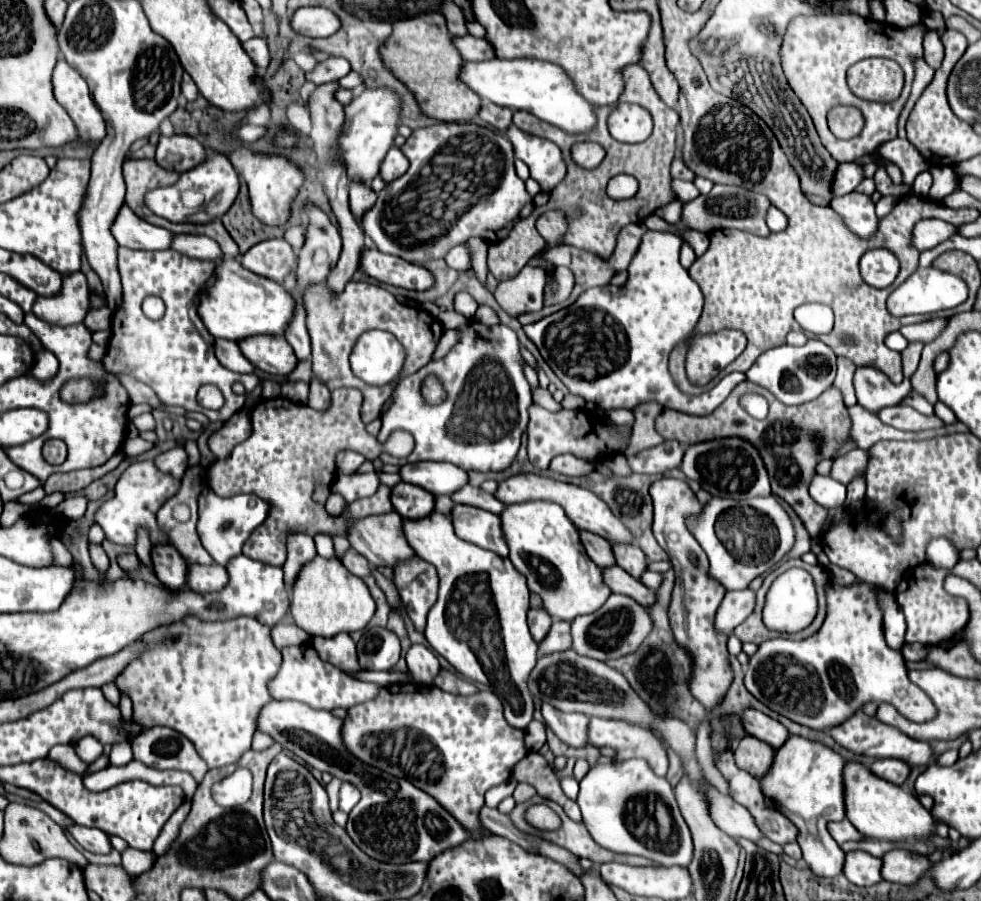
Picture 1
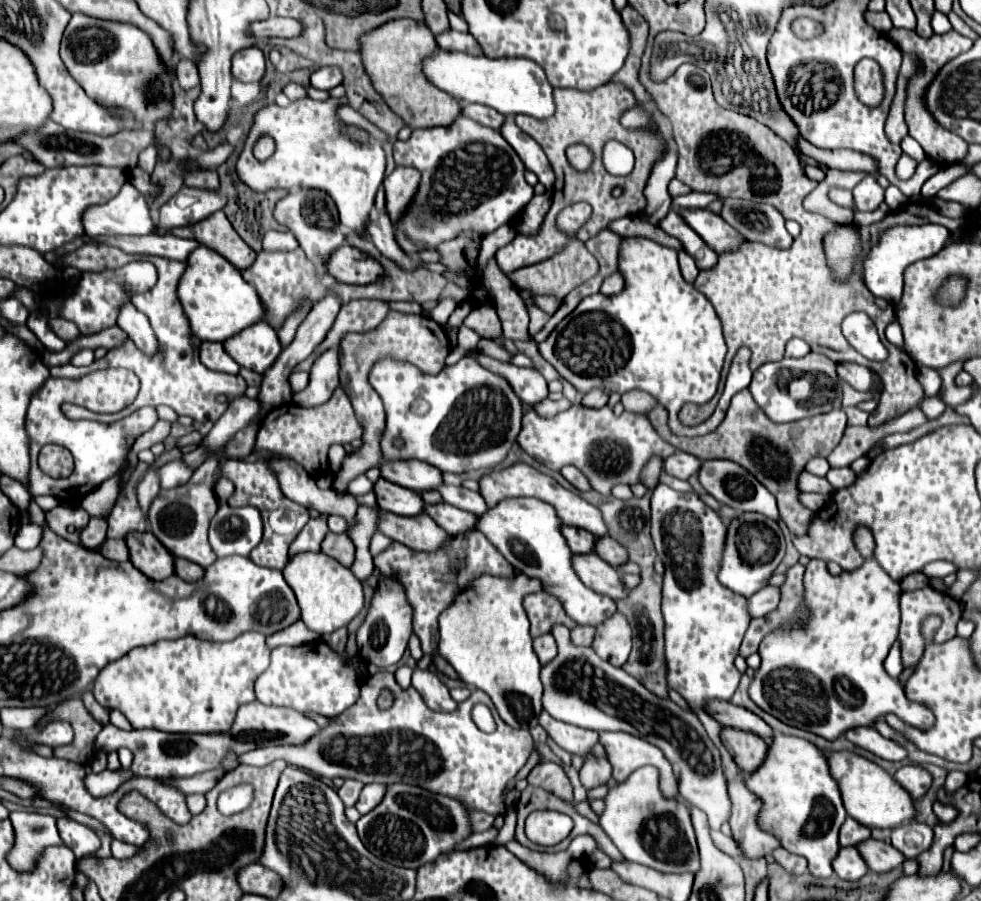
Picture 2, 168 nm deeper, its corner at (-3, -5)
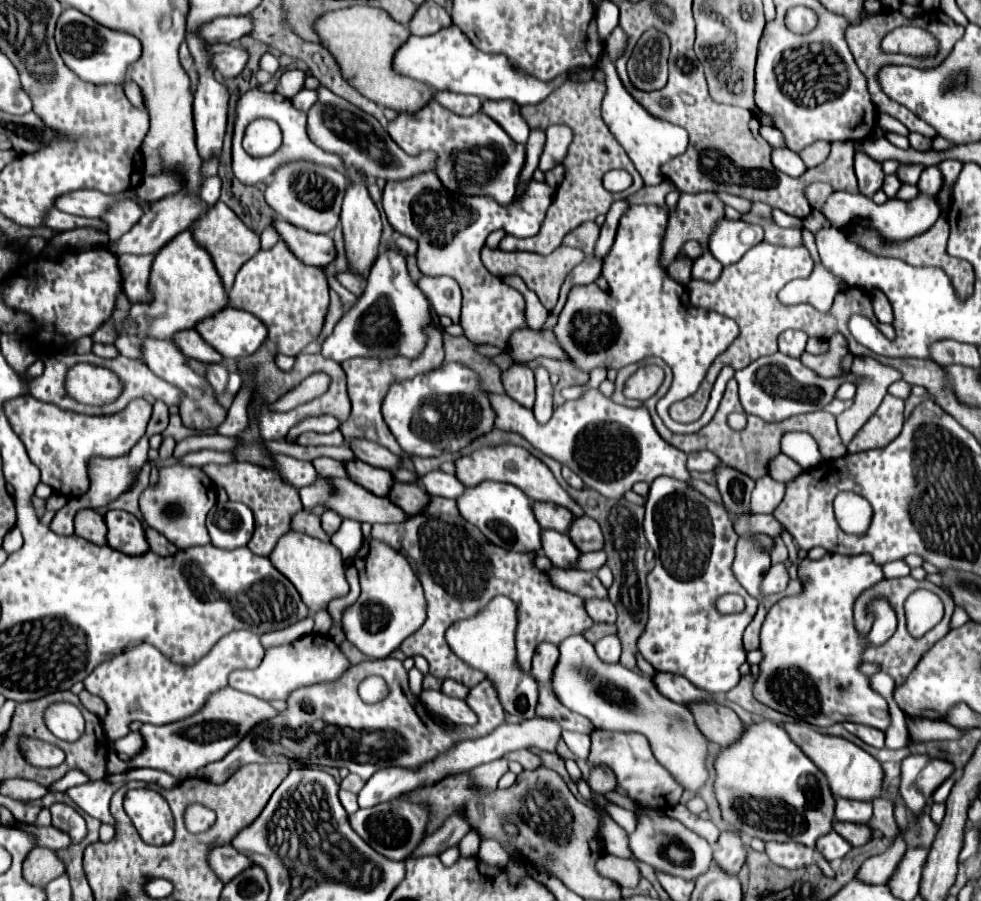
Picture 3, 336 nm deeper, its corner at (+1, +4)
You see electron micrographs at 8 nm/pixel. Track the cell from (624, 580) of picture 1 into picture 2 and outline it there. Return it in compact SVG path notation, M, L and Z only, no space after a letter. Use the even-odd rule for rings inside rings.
M572 554L572 568L576 568L576 574L584 582L584 586L596 590L598 594L610 596L614 600L626 596L618 570L608 566L608 562L604 562L596 554Z

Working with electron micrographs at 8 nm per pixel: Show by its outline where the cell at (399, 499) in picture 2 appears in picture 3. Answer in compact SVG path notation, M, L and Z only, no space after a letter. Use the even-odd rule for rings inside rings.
M350 461L350 463L346 463L346 469L348 469L348 475L352 481L356 481L358 485L362 485L364 489L368 489L370 493L374 493L378 497L388 497L392 485L394 485L394 477L390 471L376 469L362 461Z

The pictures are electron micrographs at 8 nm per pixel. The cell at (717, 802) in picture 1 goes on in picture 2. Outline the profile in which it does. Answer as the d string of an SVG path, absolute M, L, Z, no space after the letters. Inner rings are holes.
M556 626L552 636L558 644L558 656L546 664L540 674L544 684L544 710L556 720L586 730L620 730L658 746L674 768L680 796L688 804L708 814L712 830L720 830L730 814L730 796L726 790L726 778L722 774L720 750L716 750L696 714L692 710L682 710L668 698L652 694L644 688L644 684L626 674L622 668L604 662L592 648L574 646L570 642L570 630L566 626Z

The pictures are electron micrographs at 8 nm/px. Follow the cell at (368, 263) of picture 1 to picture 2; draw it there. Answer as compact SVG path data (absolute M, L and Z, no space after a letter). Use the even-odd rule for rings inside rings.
M344 244L340 250L332 252L332 258L328 258L328 262L324 262L324 272L338 282L370 284L380 278L382 266L350 244Z

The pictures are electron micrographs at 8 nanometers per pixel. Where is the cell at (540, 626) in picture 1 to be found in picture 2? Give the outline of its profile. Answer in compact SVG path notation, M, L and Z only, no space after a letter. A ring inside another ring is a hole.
M546 634L546 636L536 638L534 640L534 652L536 652L536 656L538 656L538 660L540 660L542 666L544 666L544 662L550 662L558 654L556 642L554 642L552 634Z

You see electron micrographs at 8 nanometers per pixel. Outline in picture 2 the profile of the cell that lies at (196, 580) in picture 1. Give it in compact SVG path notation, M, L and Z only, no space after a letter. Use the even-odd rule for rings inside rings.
M174 558L174 570L176 570L176 576L180 576L186 582L196 582L204 574L204 568L200 568L198 564L184 560L184 558Z

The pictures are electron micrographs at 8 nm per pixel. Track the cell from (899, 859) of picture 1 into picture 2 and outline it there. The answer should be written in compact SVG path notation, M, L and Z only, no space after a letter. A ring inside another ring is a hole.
M868 838L860 846L856 846L856 850L874 872L888 872L896 866L902 866L904 862L904 856L892 844L886 844L882 840Z

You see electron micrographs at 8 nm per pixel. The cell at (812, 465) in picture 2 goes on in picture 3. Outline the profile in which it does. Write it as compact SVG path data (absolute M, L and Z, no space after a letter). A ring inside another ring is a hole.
M786 433L782 437L782 453L798 461L806 471L820 465L824 459L820 457L818 445L808 433Z

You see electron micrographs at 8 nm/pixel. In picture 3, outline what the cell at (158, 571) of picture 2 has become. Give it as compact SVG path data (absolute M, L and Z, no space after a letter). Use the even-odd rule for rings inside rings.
M108 511L104 515L108 527L108 545L126 555L144 555L150 551L142 521L126 511Z

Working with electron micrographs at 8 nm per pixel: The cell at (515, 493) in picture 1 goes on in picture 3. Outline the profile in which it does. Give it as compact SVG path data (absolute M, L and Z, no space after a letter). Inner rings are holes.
M498 445L498 447L482 447L474 451L468 457L462 457L456 461L456 477L466 485L466 487L476 487L482 481L502 481L502 483L512 483L520 487L532 501L546 501L546 503L556 503L560 507L566 507L572 511L574 517L582 517L584 509L568 495L566 489L560 487L552 471L534 455L530 455L526 449L516 447L516 445Z

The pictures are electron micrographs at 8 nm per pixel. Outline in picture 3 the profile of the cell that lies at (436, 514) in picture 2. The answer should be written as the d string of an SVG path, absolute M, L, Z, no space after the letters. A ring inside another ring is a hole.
M396 483L396 489L392 489L388 499L398 503L408 515L420 515L430 503L428 491L422 485L412 485L412 483L408 485Z

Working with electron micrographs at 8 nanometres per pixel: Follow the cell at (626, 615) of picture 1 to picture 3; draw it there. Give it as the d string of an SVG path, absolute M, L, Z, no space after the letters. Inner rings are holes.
M606 635L594 643L596 653L602 657L606 663L618 663L620 659L620 639L618 635Z

